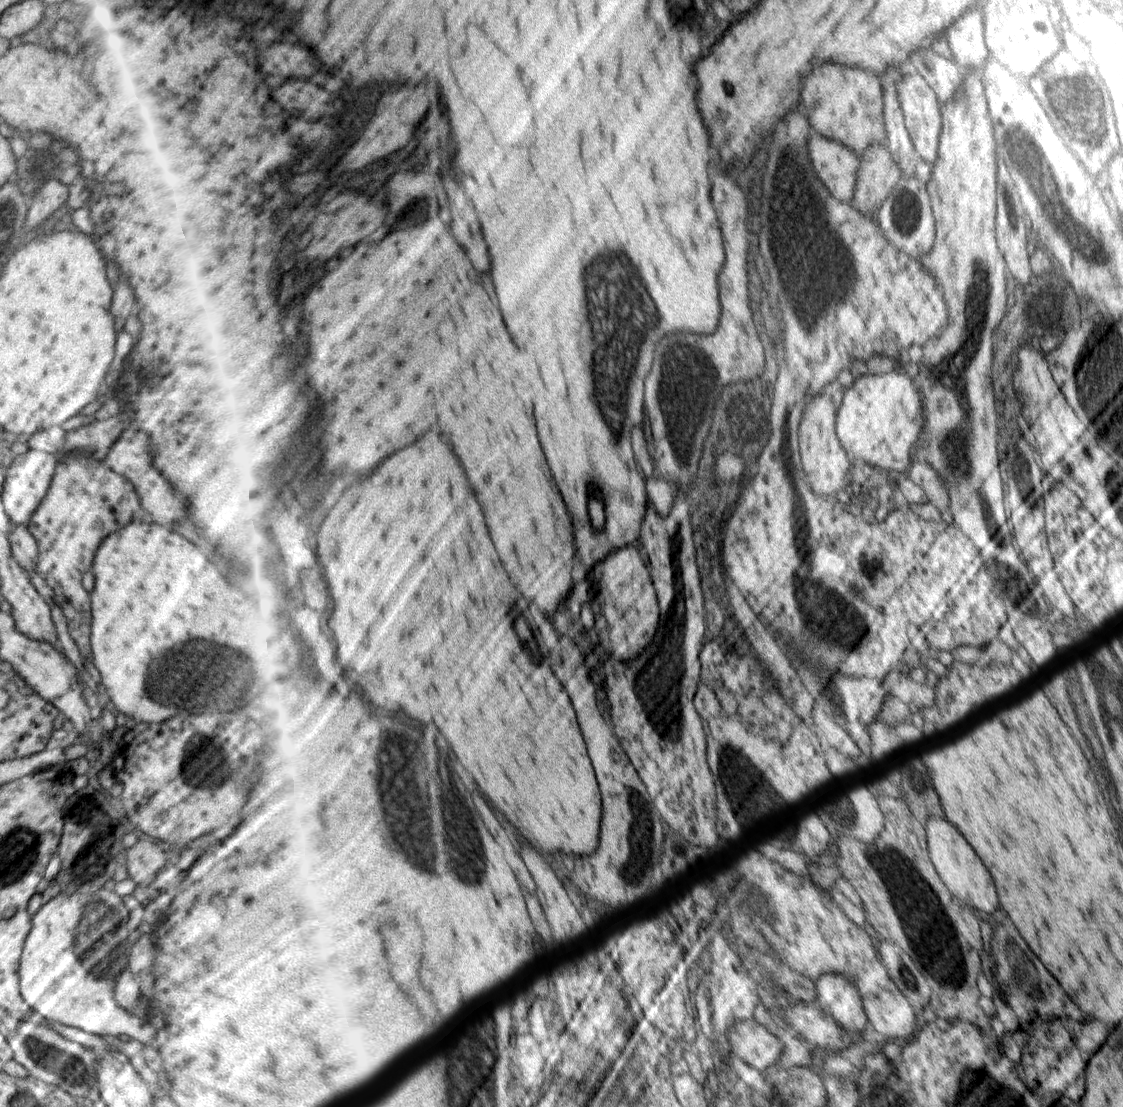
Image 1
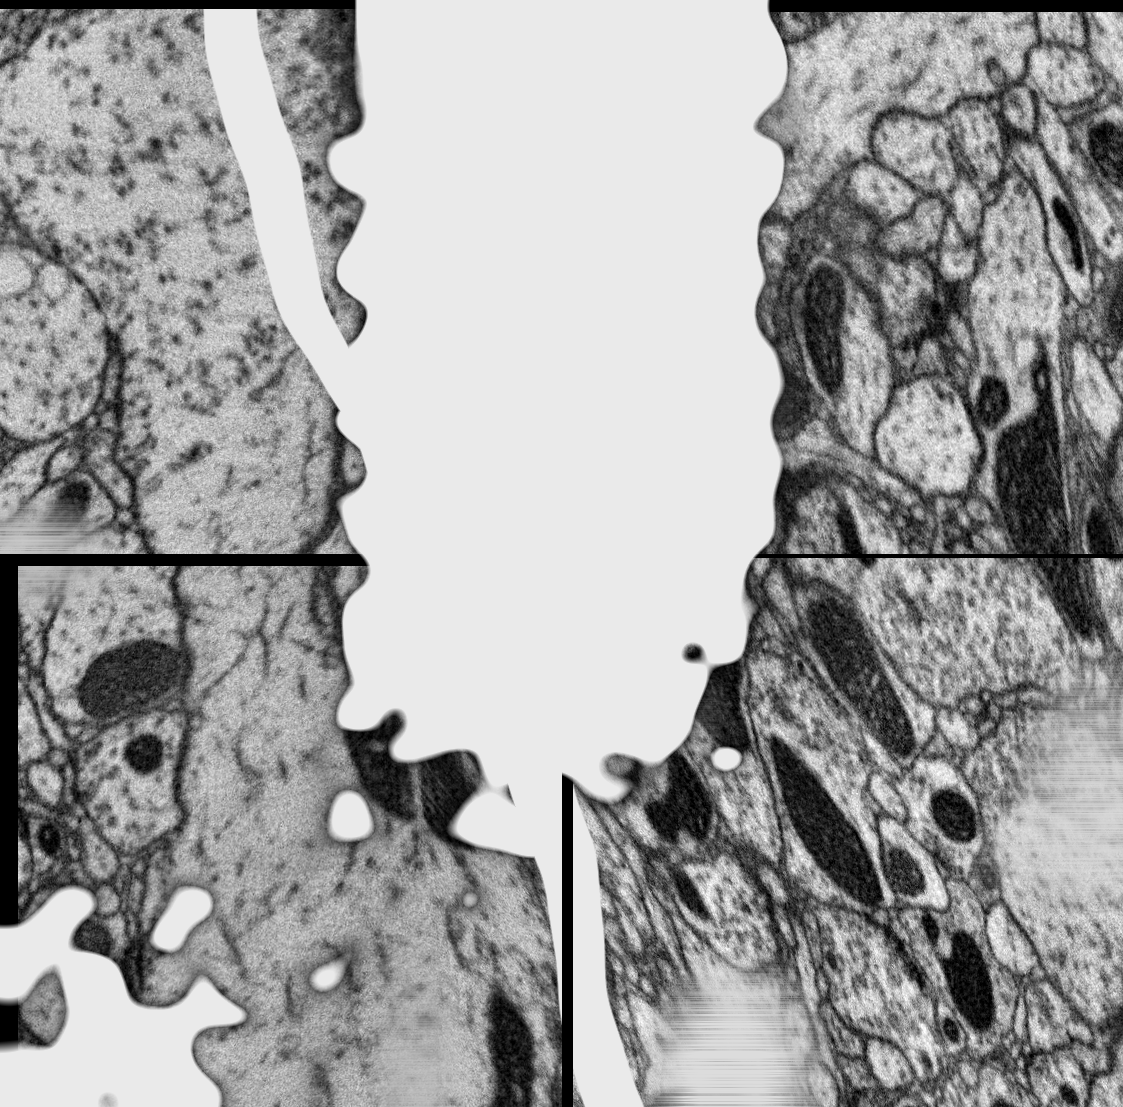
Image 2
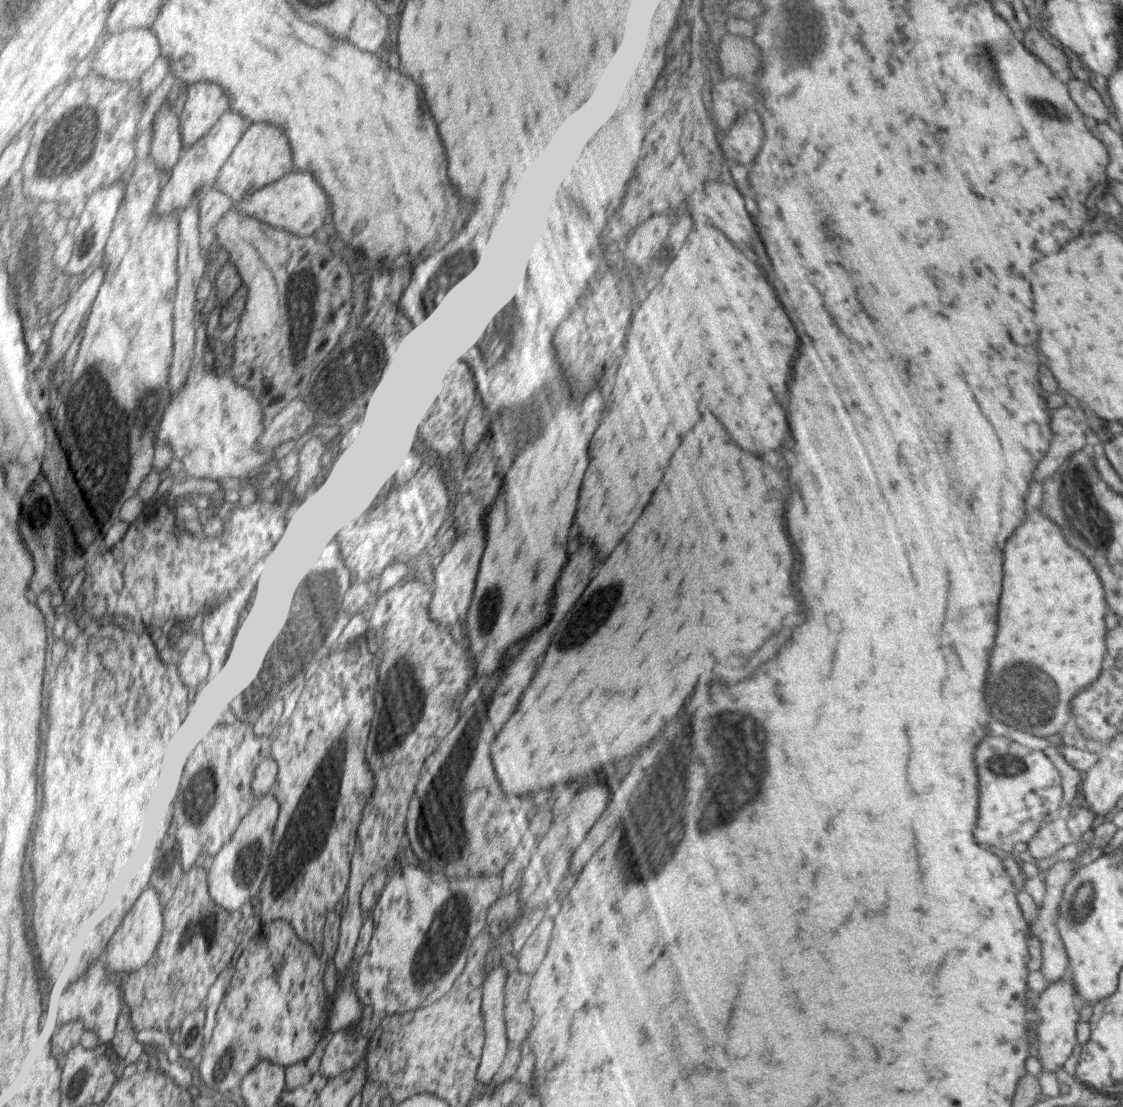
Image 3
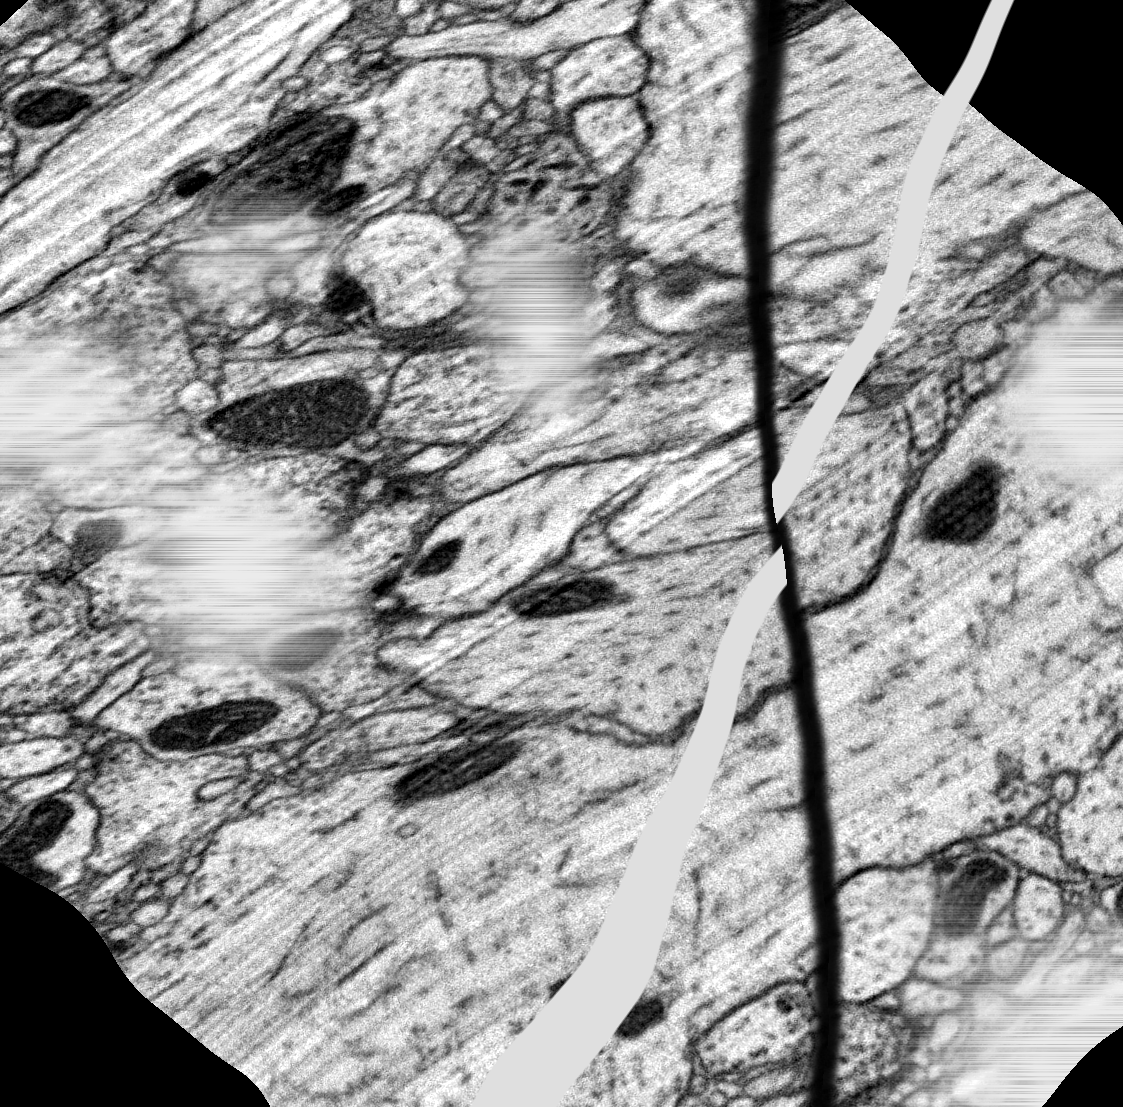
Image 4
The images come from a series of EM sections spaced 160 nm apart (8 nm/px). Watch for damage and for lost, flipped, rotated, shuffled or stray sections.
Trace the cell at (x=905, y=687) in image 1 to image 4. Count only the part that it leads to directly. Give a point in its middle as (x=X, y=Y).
(x=196, y=395)

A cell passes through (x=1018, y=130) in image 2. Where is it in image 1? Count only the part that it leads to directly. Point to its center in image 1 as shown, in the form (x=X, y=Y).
(x=966, y=38)

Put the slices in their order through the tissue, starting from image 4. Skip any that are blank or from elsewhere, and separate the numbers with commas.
4, 3, 2, 1

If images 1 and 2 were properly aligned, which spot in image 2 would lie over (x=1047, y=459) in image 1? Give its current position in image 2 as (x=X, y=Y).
(x=1110, y=469)

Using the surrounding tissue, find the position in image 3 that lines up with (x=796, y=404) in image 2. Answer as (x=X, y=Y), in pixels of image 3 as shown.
(x=329, y=395)

